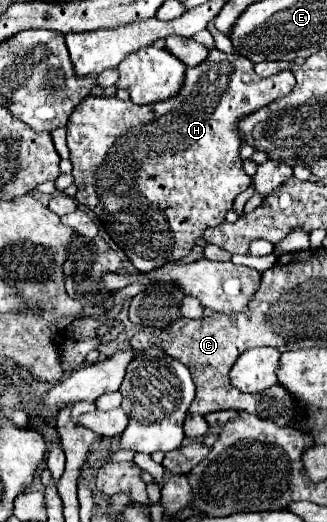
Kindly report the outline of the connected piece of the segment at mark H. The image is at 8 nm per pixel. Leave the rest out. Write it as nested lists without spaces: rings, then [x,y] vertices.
[[[210,50],[202,64],[186,70],[180,92],[166,100],[136,106],[132,100],[118,100],[116,96],[88,96],[74,108],[66,126],[70,162],[74,166],[72,176],[78,186],[76,200],[100,218],[110,238],[126,252],[138,272],[152,272],[180,260],[192,250],[194,240],[206,228],[224,222],[234,198],[252,184],[240,160],[242,134],[238,122],[266,104],[288,96],[292,88],[294,76],[288,70],[262,78],[254,72],[254,64],[248,58]]]

